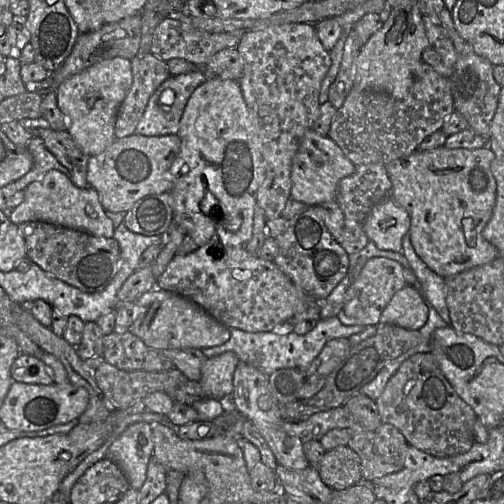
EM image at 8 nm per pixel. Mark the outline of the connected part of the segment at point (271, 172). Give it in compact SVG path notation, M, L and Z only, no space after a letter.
M314 24L273 25L242 34L236 47L243 60L239 84L262 143L265 179L257 190L257 205L268 220L282 216L291 198L293 157L304 133L320 115L321 83L330 66L330 52L320 42Z

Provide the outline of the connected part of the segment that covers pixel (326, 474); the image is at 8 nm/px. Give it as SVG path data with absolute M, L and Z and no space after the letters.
M347 446L325 452L317 470L331 490L344 490L364 480L361 459Z

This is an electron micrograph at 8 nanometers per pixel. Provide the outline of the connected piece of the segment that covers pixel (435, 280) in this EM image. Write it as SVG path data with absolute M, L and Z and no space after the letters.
M409 232L403 237L402 253L408 260L420 284L421 293L426 299L427 304L431 304L441 318L450 325L449 310L446 303L446 281L443 277L431 270L416 254Z

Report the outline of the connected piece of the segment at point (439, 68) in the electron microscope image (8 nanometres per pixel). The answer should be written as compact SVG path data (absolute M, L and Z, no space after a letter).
M422 16L428 46L422 52L422 61L441 76L450 78L457 61L454 44L447 31L429 17Z

